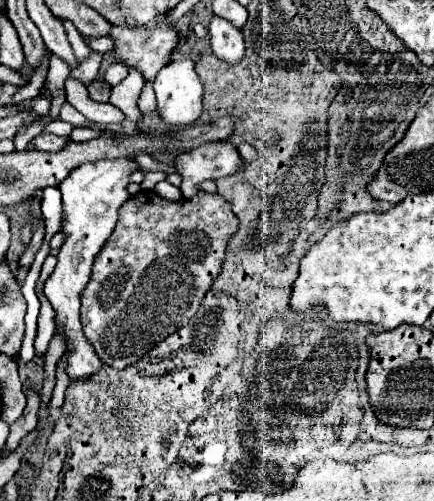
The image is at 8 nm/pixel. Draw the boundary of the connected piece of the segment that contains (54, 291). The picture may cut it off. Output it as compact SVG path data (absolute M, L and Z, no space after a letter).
M120 158L116 162L100 160L100 162L88 162L78 166L58 188L62 192L62 230L64 242L58 248L56 254L56 268L50 274L50 278L44 284L44 294L50 300L50 304L56 310L56 326L64 328L68 348L74 348L68 358L68 376L70 380L88 378L100 368L100 360L94 354L94 348L88 344L88 340L82 334L80 326L80 292L88 284L90 270L94 256L104 246L106 238L112 234L116 220L118 220L118 208L128 200L126 184L130 184L130 174L138 170L136 162L132 158Z

